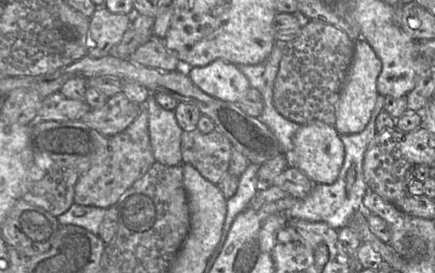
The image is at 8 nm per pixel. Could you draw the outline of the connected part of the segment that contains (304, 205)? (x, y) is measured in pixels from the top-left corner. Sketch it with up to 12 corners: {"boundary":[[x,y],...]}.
{"boundary":[[378,95],[360,133],[340,135],[344,161],[332,184],[315,184],[284,211],[338,231],[363,207],[364,154],[376,135]]}

